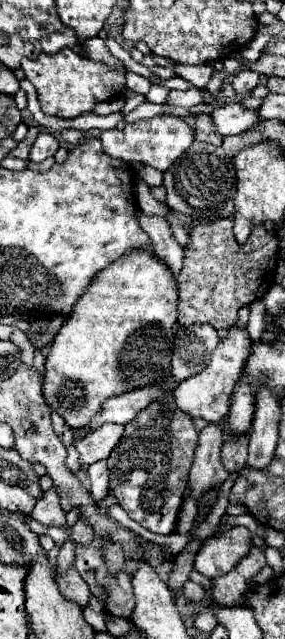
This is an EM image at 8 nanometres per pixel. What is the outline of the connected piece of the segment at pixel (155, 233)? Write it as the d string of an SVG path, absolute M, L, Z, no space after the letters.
M142 214L140 226L152 240L154 256L160 258L170 268L174 280L178 282L180 270L182 270L182 260L184 260L184 248L174 240L168 222L164 218L158 218L158 216Z

